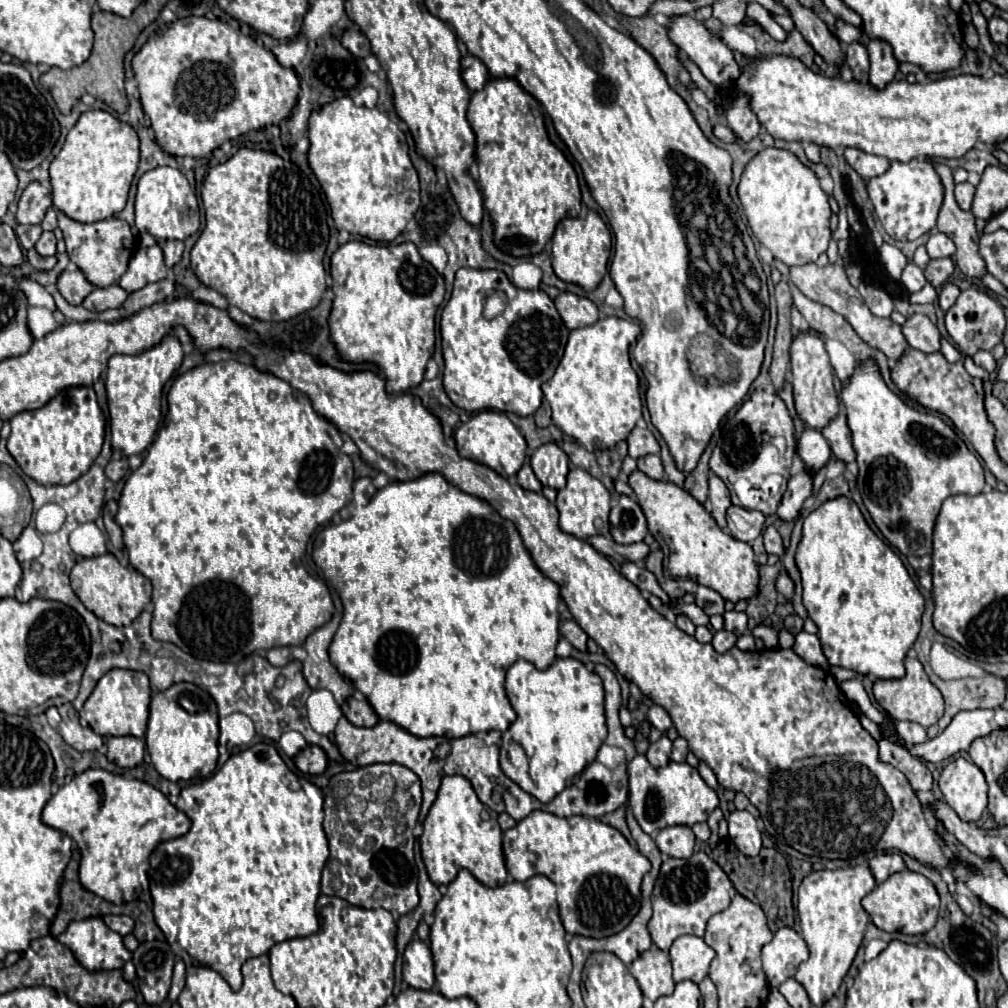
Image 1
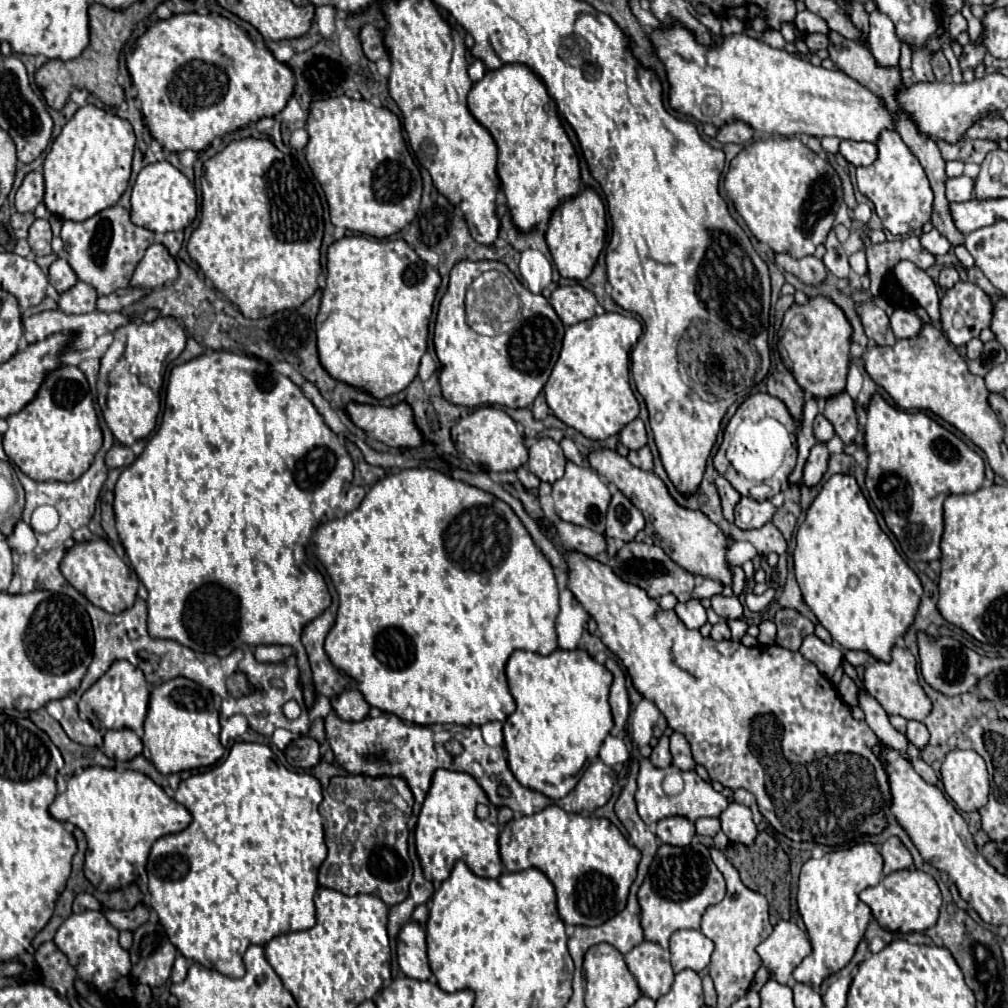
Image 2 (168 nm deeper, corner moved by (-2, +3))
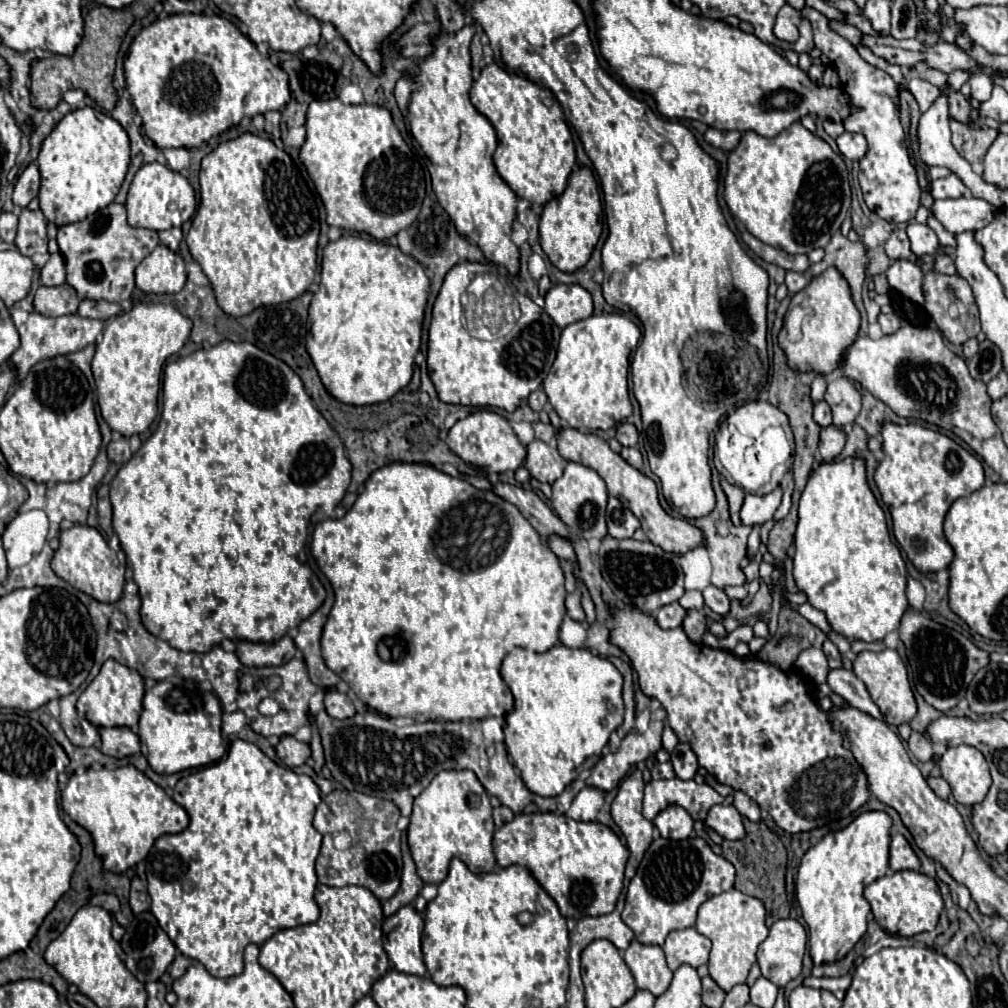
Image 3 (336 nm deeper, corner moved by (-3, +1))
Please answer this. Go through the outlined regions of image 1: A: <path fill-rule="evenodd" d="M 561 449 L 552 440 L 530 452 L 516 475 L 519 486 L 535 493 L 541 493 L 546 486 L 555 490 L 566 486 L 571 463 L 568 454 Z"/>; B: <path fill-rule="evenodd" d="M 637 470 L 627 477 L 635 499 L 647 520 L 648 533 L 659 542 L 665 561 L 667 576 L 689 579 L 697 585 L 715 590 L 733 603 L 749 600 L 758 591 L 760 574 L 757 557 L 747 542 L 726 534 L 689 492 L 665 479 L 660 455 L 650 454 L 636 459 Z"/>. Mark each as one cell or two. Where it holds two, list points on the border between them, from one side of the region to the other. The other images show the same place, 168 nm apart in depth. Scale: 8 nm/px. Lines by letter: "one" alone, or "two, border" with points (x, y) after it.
A: two, border (527, 459), (534, 476), (544, 486)
B: two, border (637, 469), (652, 479), (664, 479)

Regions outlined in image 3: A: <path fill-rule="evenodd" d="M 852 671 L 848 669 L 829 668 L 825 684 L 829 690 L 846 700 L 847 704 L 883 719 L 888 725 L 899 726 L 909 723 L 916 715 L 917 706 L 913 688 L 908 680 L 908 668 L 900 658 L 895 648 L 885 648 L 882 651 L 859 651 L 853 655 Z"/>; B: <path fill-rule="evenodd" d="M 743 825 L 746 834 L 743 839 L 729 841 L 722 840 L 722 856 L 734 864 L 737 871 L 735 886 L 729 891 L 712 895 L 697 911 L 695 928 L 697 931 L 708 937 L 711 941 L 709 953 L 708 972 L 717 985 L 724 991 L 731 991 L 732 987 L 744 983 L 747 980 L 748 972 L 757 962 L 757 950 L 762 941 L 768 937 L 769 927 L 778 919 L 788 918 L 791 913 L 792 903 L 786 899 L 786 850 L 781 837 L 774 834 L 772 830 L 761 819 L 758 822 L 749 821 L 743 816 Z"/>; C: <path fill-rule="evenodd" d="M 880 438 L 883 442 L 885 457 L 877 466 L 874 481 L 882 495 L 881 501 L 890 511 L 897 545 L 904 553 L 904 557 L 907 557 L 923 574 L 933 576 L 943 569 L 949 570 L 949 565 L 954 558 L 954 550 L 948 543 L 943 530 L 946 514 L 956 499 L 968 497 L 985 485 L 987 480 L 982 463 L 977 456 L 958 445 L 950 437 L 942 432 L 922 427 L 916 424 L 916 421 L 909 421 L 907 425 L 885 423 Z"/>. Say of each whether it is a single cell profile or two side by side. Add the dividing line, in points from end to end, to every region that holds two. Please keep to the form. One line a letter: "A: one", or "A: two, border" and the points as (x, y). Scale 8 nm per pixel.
A: two, border (852, 671), (865, 687), (869, 697), (878, 707), (883, 718)
B: two, border (734, 887), (754, 896), (763, 904), (766, 914), (764, 921), (768, 928)
C: one

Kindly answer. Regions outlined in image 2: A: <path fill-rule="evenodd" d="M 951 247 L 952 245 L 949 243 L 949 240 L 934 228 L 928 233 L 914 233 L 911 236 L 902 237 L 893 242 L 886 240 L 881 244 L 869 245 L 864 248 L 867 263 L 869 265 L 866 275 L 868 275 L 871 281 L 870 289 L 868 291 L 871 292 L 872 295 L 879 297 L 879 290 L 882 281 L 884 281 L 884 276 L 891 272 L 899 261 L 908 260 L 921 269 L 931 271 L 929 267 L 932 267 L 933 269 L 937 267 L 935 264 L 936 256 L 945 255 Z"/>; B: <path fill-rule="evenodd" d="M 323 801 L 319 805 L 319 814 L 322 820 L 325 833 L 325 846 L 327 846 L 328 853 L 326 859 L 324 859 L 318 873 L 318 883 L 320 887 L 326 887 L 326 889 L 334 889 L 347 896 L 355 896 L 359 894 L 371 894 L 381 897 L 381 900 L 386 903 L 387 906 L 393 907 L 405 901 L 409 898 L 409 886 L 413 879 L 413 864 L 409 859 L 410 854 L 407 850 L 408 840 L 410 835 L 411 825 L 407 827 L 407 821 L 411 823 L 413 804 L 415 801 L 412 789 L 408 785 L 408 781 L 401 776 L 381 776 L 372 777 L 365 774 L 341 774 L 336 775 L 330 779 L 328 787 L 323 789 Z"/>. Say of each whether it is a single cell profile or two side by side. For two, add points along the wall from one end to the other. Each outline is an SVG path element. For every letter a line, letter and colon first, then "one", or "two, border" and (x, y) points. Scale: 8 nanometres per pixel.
A: two, border (919, 234), (919, 241), (936, 255)
B: one

